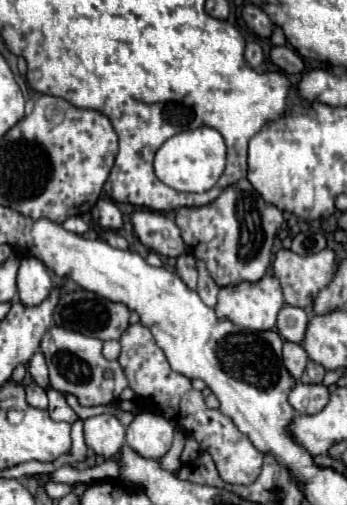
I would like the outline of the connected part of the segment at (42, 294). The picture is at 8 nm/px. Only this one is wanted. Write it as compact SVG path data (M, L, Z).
M24 258L18 268L18 296L24 306L38 306L52 290L46 266L36 258Z

